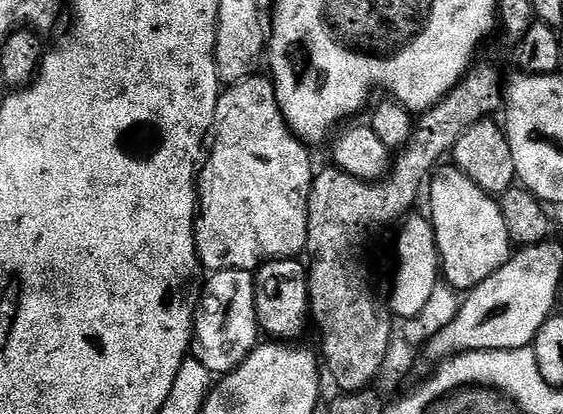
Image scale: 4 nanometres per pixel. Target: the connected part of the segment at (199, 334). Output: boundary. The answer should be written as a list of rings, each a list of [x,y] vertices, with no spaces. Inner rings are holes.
[[[215,270],[205,279],[204,289],[194,315],[194,342],[196,357],[215,376],[231,374],[260,344],[260,331],[256,320],[256,292],[254,274],[249,270]]]

